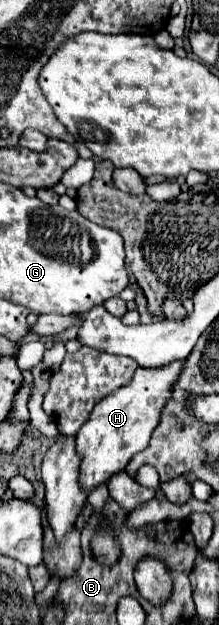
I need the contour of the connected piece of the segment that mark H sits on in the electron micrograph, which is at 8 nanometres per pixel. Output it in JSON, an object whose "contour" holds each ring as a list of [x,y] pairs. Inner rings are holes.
{"contour":[[[185,359],[173,361],[163,367],[137,367],[133,379],[121,389],[107,395],[101,403],[95,405],[91,417],[77,433],[77,449],[83,457],[81,461],[81,485],[91,491],[99,483],[107,483],[111,475],[125,469],[131,457],[143,451],[151,439],[153,429],[159,425],[161,411],[171,399],[171,389],[179,381]]]}

